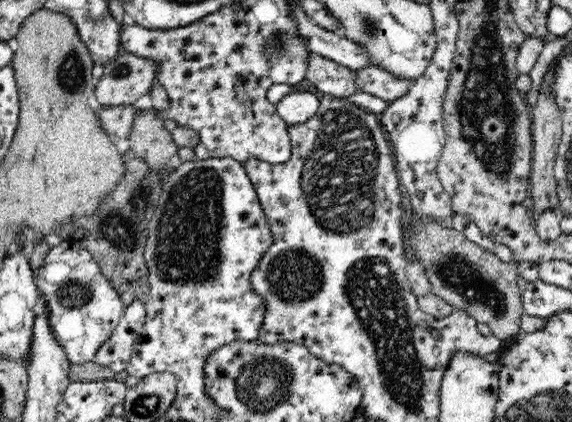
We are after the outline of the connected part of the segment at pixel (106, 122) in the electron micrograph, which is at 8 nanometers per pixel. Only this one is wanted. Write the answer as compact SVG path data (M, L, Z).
M120 105L115 107L95 106L97 119L99 119L101 128L106 134L128 139L131 127L135 121L135 113L138 108L129 105Z

